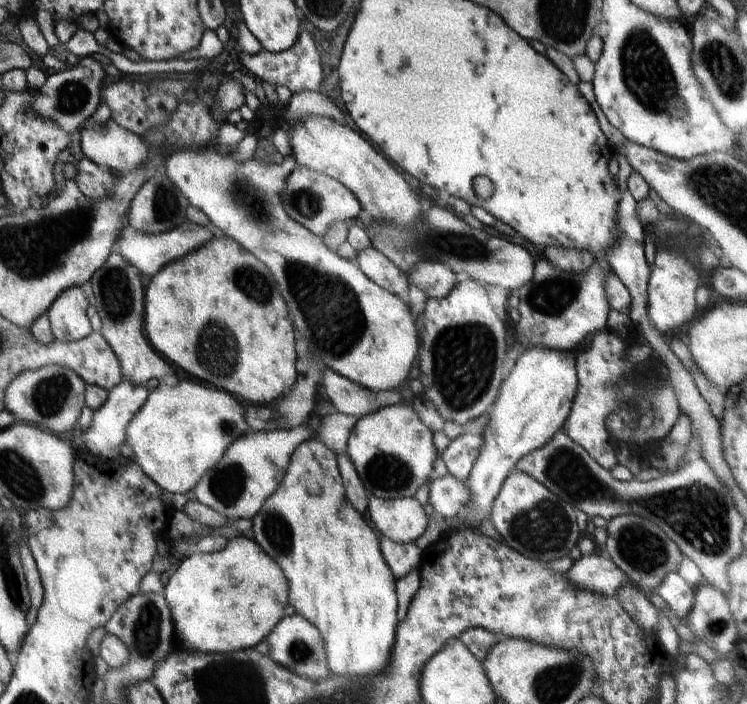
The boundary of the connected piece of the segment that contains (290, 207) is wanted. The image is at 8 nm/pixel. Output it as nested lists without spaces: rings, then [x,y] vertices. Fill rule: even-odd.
[[[300,165],[288,175],[286,188],[280,194],[282,206],[288,216],[320,238],[329,224],[358,219],[357,216],[363,209],[356,195],[352,194],[341,182]]]

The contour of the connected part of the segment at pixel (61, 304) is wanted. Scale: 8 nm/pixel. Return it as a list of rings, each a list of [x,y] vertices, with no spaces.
[[[80,285],[63,290],[46,312],[55,338],[70,342],[92,334],[94,330],[86,315],[88,306],[88,299]]]

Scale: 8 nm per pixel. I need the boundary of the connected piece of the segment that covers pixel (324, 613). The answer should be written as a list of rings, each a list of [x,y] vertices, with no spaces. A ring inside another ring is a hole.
[[[316,438],[299,444],[278,488],[251,519],[250,536],[286,575],[289,604],[320,631],[331,672],[336,676],[376,676],[383,673],[391,657],[399,623],[397,580],[384,562],[376,534],[368,527],[364,515],[346,498],[336,453]]]

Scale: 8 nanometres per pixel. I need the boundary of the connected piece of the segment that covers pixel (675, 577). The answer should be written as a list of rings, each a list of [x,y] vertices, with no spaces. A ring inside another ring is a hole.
[[[674,570],[666,574],[656,592],[674,614],[685,621],[695,601],[695,588]]]

